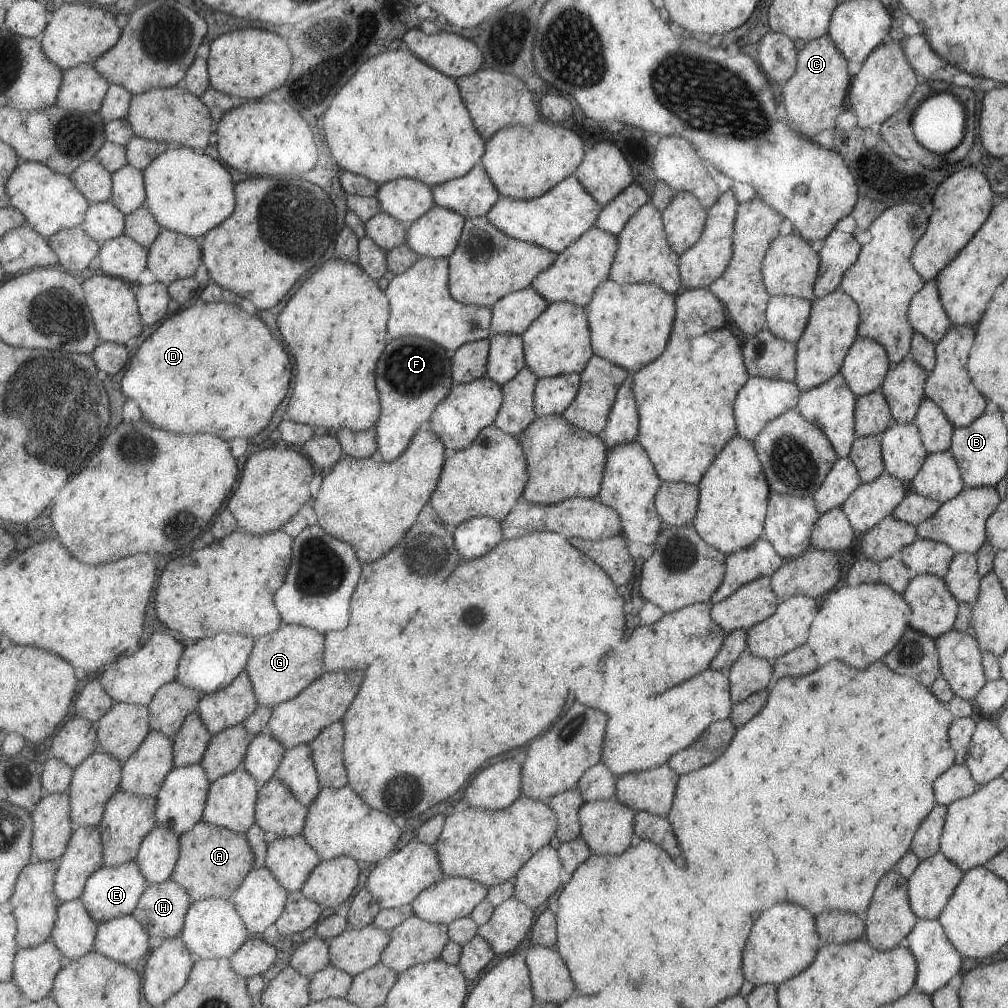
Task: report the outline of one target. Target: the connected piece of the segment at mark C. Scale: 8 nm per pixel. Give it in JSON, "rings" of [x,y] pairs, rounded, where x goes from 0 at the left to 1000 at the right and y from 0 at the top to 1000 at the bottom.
{"rings":[[[818,34],[800,42],[790,54],[789,73],[775,84],[782,123],[791,133],[803,139],[807,139],[807,135],[812,131],[826,130],[830,114],[836,109],[843,81],[840,61],[829,49],[822,35]]]}

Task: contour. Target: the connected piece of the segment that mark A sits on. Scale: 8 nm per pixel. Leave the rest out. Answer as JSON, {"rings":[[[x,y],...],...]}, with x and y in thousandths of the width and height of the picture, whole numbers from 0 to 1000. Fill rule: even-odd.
{"rings":[[[203,814],[179,829],[180,848],[171,873],[180,877],[193,894],[216,890],[230,892],[253,862],[252,842],[243,826],[229,825]]]}

